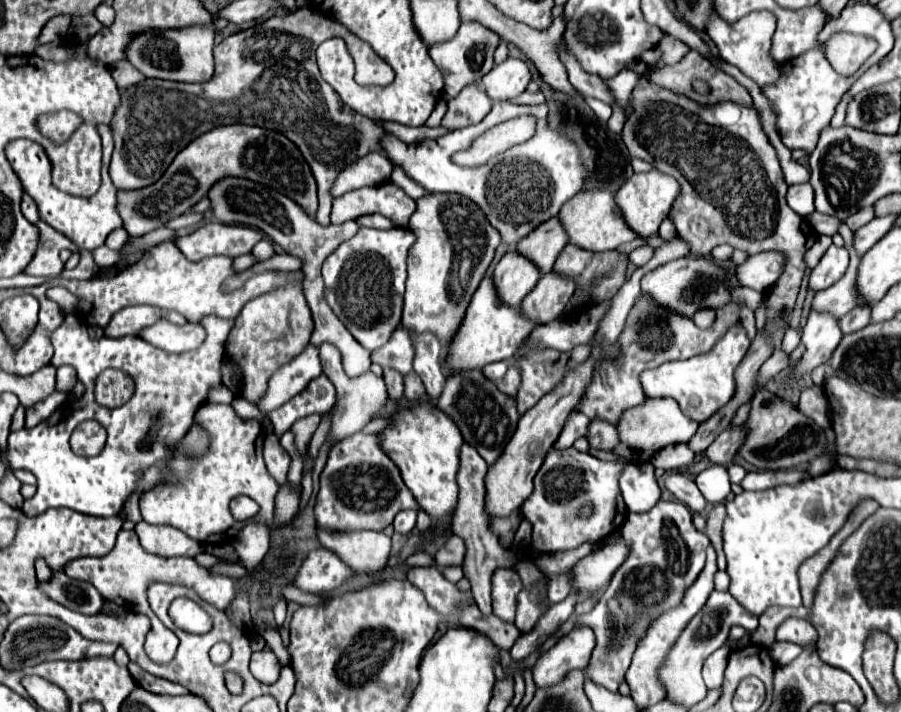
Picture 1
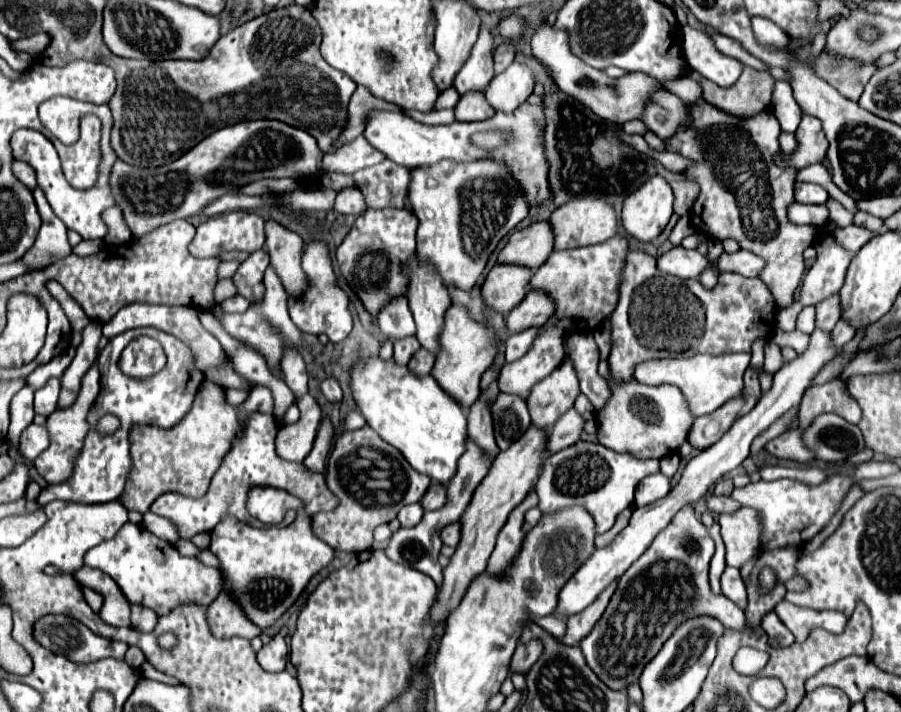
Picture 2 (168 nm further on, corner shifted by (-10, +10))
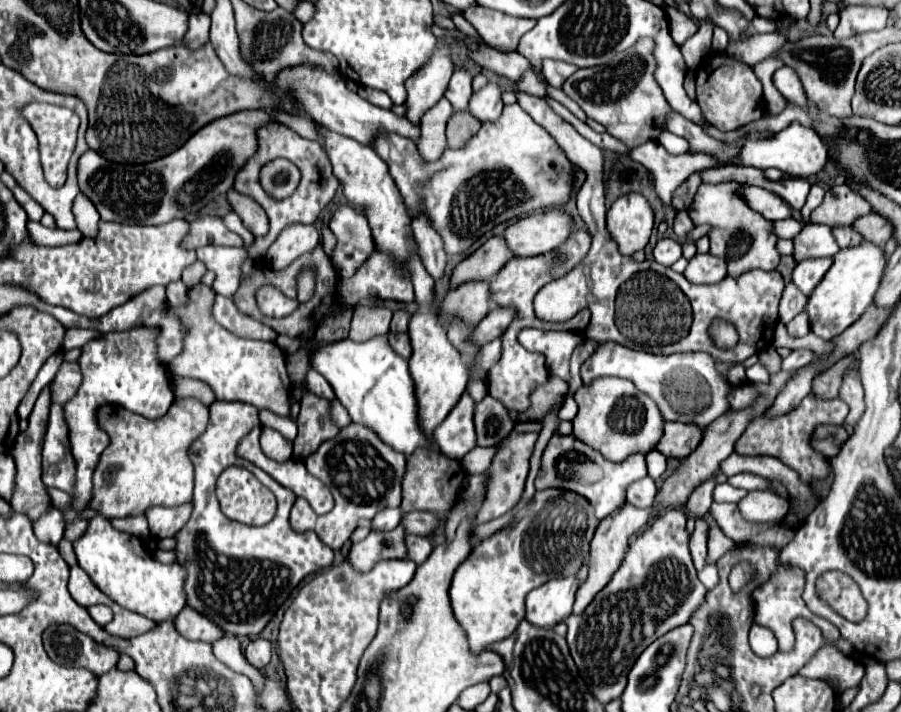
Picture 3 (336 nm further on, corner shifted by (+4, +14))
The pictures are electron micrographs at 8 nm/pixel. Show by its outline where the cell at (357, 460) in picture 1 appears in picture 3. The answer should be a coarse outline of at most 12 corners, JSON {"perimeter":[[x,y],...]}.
{"perimeter":[[350,423],[304,465],[334,509],[290,525],[334,551],[358,519],[400,507],[406,457]]}

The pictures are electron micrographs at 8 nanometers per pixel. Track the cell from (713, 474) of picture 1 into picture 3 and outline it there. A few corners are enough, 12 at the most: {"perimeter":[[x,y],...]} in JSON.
{"perimeter":[[714,479],[690,495],[686,511],[690,519],[710,509]]}

